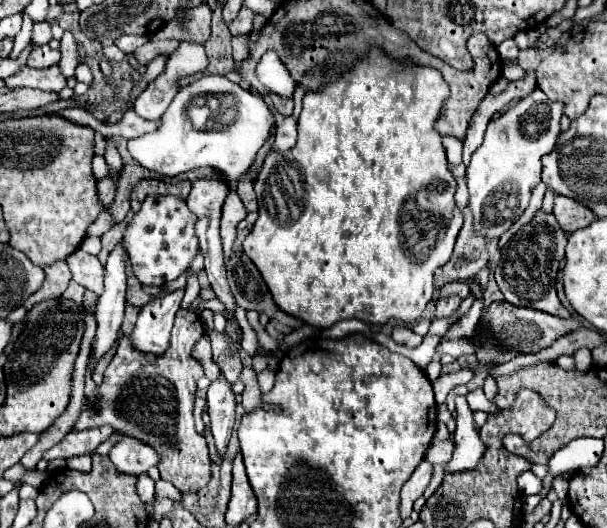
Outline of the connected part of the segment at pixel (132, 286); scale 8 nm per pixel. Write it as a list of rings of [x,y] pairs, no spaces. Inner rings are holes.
[[[126,262],[126,274],[127,274],[127,291],[126,291],[126,302],[134,305],[135,307],[142,309],[150,299],[153,300],[153,296],[146,294],[142,289],[142,284],[137,280],[133,274],[131,263]]]

